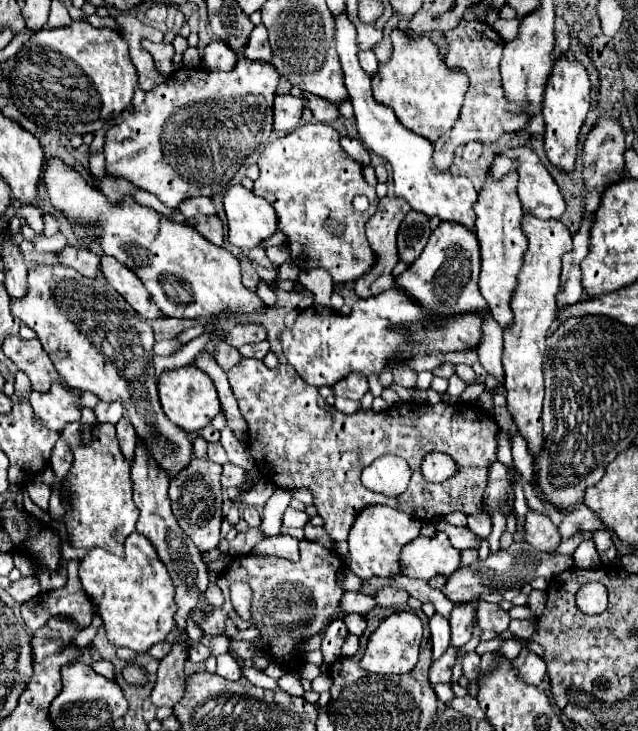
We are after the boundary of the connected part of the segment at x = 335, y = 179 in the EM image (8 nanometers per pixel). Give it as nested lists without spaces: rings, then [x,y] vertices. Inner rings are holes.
[[[308,122],[290,134],[276,138],[274,142],[266,144],[258,158],[260,176],[254,182],[252,192],[256,196],[266,198],[276,214],[278,214],[278,232],[286,236],[290,260],[300,270],[312,270],[312,268],[324,268],[330,272],[334,282],[348,282],[358,280],[362,274],[366,274],[374,266],[374,254],[366,240],[364,226],[370,220],[370,216],[376,212],[378,196],[376,190],[370,188],[362,178],[362,166],[354,162],[340,146],[340,134],[322,122]],[[356,194],[364,194],[370,200],[370,208],[366,212],[358,212],[352,206],[352,198]]]

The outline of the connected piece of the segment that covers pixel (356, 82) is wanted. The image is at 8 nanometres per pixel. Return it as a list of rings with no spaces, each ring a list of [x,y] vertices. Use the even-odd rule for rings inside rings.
[[[338,14],[334,16],[334,36],[336,36],[336,50],[340,56],[340,64],[344,70],[344,82],[350,94],[350,102],[354,104],[354,116],[356,116],[356,128],[360,134],[360,140],[364,142],[364,146],[368,146],[372,152],[376,152],[378,156],[386,158],[392,164],[394,170],[394,194],[398,198],[404,198],[412,210],[432,218],[438,216],[440,220],[448,220],[448,222],[456,222],[462,226],[468,226],[468,230],[476,230],[474,228],[474,220],[476,220],[476,212],[474,212],[474,204],[478,198],[478,192],[474,190],[472,182],[464,176],[454,178],[450,172],[438,174],[436,170],[432,170],[432,152],[434,146],[424,140],[422,136],[408,132],[404,126],[400,126],[400,122],[396,120],[394,112],[388,106],[380,106],[374,98],[372,98],[372,78],[370,74],[366,74],[362,70],[362,66],[358,64],[358,46],[356,46],[356,28],[352,26],[352,22],[346,18],[346,14]]]

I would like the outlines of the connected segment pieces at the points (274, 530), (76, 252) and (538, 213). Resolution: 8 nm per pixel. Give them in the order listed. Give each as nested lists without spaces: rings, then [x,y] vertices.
[[[276,488],[274,494],[268,498],[268,502],[264,504],[264,512],[262,512],[262,530],[266,536],[274,536],[278,534],[280,526],[282,526],[282,514],[286,512],[288,504],[290,504],[292,494],[286,490]]]
[[[64,246],[56,254],[58,254],[58,262],[62,266],[70,266],[88,278],[96,278],[96,274],[98,274],[98,256],[96,254],[92,254],[84,248],[74,248],[74,246]]]
[[[518,146],[518,148],[510,148],[510,150],[504,150],[502,154],[496,154],[490,168],[488,168],[488,174],[496,180],[500,180],[502,176],[506,176],[508,172],[516,172],[518,178],[520,178],[520,186],[518,186],[518,196],[522,200],[522,210],[524,214],[532,214],[540,220],[550,220],[550,218],[560,218],[566,210],[566,202],[560,194],[560,188],[558,184],[554,182],[554,178],[548,174],[548,170],[542,166],[542,162],[538,160],[536,152],[532,148],[526,148],[526,146]]]

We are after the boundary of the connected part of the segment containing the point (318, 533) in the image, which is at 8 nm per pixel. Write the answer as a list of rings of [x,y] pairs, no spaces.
[[[308,522],[304,527],[304,533],[307,540],[317,542],[328,549],[332,548],[332,540],[323,527],[318,528]]]

